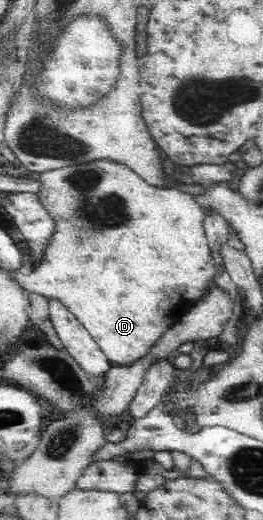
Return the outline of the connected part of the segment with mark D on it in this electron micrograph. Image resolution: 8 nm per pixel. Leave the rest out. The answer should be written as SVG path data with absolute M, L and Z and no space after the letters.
M96 162L96 164L86 164L86 166L70 166L69 169L50 170L40 174L35 179L36 182L40 183L38 190L35 190L35 197L54 226L53 231L47 236L41 248L41 256L37 260L30 278L16 282L17 287L21 288L25 294L35 292L35 294L41 294L41 296L54 296L60 299L62 304L80 321L80 324L86 329L96 347L100 349L100 353L111 366L132 365L136 360L148 354L148 349L158 342L158 339L177 322L179 317L186 314L190 305L203 298L218 274L218 264L212 258L212 251L203 229L202 206L194 195L183 192L180 188L152 188L142 182L142 179L130 170L126 170L123 166L109 164L109 162Z

